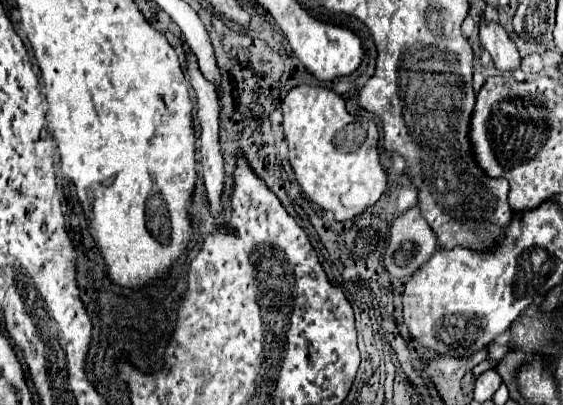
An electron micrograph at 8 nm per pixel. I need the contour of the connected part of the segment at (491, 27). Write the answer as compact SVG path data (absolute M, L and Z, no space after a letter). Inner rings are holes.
M482 21L480 25L480 41L484 49L492 55L492 61L498 71L514 73L520 67L520 55L516 45L510 41L508 33L498 23Z

